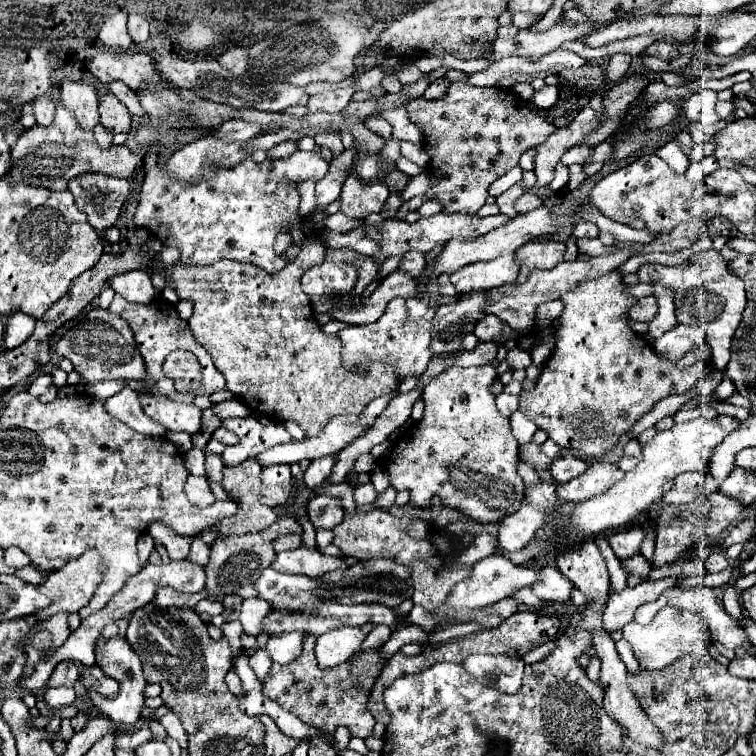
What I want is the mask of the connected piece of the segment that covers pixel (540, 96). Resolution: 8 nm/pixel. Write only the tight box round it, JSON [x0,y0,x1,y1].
[531,85,559,109]

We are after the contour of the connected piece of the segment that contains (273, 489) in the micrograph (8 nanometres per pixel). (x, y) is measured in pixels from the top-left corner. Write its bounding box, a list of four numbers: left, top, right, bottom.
[261,465,291,507]

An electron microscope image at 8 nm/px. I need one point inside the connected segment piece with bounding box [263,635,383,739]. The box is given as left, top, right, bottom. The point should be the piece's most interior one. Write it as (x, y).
(325, 698)

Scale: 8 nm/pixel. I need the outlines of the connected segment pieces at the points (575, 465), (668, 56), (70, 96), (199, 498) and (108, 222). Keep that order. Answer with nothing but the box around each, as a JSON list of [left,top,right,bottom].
[[549,457,587,483],[645,41,679,61],[61,81,99,129],[185,475,215,507],[69,173,129,231]]

